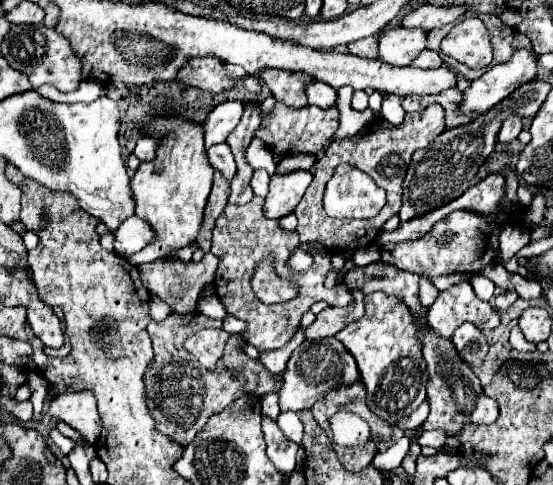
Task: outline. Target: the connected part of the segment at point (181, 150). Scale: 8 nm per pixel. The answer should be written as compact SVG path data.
M155 115L149 123L139 123L139 131L145 137L157 139L157 155L153 161L141 163L131 179L133 197L137 203L135 215L147 221L157 237L153 243L131 255L131 265L151 263L159 257L177 255L181 247L193 245L207 205L207 197L213 183L213 165L207 161L203 127L193 119Z

